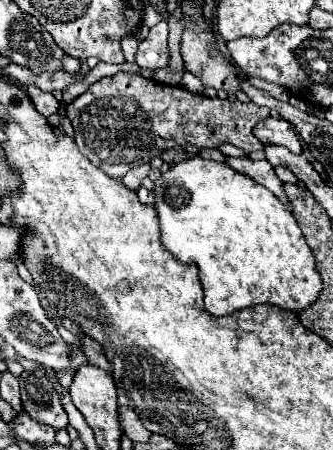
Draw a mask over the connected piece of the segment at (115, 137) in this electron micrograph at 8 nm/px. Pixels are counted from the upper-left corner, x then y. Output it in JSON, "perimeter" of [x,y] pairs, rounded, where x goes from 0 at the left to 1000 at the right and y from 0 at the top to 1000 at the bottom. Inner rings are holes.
{"perimeter":[[[351,162],[339,171],[309,171],[279,184],[249,211],[201,229],[201,260],[225,287],[225,318],[237,336],[303,380],[315,380],[339,398],[369,398],[369,389],[423,362],[447,362],[447,344],[477,344],[495,331],[574,318],[586,327],[652,327],[658,318],[694,318],[724,327],[736,340],[790,331],[760,300],[760,282],[808,260],[808,238],[778,238],[766,229],[724,229],[688,220],[628,220],[598,207],[574,207],[544,189],[483,189],[453,176],[435,176],[411,162]]]}

